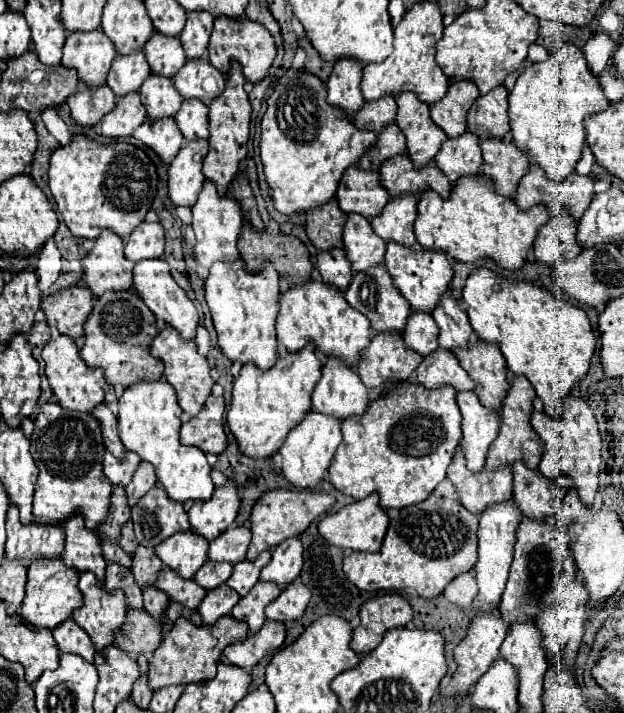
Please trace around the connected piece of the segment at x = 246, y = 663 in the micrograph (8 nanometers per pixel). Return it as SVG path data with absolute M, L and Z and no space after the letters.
M266 619L264 627L258 633L250 633L244 641L232 643L224 649L224 657L228 663L234 663L246 671L250 671L264 655L276 651L286 637L286 627L282 621Z

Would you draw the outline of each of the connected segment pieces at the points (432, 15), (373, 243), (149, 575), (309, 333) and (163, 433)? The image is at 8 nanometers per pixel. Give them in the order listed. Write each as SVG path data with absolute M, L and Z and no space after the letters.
M436 1L416 3L412 9L408 9L402 21L394 27L394 51L390 53L390 57L384 59L382 63L368 63L364 67L364 75L362 75L364 99L374 101L388 93L414 91L428 105L440 101L450 85L450 79L444 77L444 71L440 69L434 57L436 55L434 45L442 37L442 29L444 29L442 13Z
M348 213L344 225L344 249L354 271L364 271L370 265L382 263L386 253L386 241L380 239L366 217Z
M138 545L136 553L132 557L132 573L136 575L136 581L140 583L140 587L156 581L160 565L162 565L162 561L154 555L152 549Z
M308 279L302 285L290 285L288 291L280 293L278 297L278 319L276 319L276 331L278 341L288 351L298 351L308 341L316 343L316 349L324 355L340 355L346 359L348 365L356 367L360 361L360 351L368 345L368 339L372 335L368 317L362 315L358 309L354 309L344 293L338 287L332 287L324 281L312 281Z
M138 381L130 385L118 401L118 433L126 449L136 451L142 461L148 461L156 469L158 481L164 485L166 493L174 501L188 499L210 499L214 483L210 477L212 467L206 455L198 447L186 447L180 443L180 421L182 409L176 399L176 391L168 381Z

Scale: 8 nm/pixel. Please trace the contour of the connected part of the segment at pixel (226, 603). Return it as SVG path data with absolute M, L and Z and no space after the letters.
M226 583L216 589L210 589L198 607L198 611L202 615L202 623L212 625L222 615L228 615L232 611L232 607L238 603L238 599L240 599L240 595L236 595L236 591L232 591Z

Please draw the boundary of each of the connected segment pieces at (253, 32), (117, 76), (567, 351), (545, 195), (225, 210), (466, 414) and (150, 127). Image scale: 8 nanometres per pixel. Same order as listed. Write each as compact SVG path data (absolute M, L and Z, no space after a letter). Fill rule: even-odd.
M242 15L238 19L230 19L230 17L214 19L214 29L212 29L210 45L208 45L208 61L214 67L218 67L220 71L226 73L230 67L230 59L236 59L236 61L240 61L246 79L252 83L258 83L268 73L274 57L276 57L274 37L270 35L270 31L264 25L250 21L246 15Z
M134 51L128 55L116 55L112 61L112 67L108 71L108 87L116 93L116 97L122 97L130 91L138 91L140 83L150 73L146 55L142 51Z
M478 267L468 275L462 299L476 335L484 341L500 343L500 351L508 363L508 369L514 375L526 375L536 389L536 395L542 399L546 413L552 415L552 419L560 419L560 407L566 395L570 393L572 385L586 375L596 349L596 339L586 311L570 301L556 299L548 289L538 287L532 281L508 281L488 267Z
M530 165L528 173L520 179L516 189L516 203L522 209L528 209L536 203L546 203L550 211L570 207L570 213L580 219L594 197L594 175L572 173L562 183L552 183L540 165Z
M204 181L196 205L192 207L192 227L196 233L194 257L202 267L210 267L214 261L236 261L238 259L238 233L242 227L242 211L238 199L232 199L230 193L220 195L212 181Z
M458 391L456 403L462 413L462 441L470 471L482 471L488 445L496 439L500 427L500 413L484 407L474 391Z
M172 117L164 119L146 119L134 133L136 139L140 139L144 145L154 149L164 163L170 163L174 155L184 145L184 135L180 133L176 121Z

